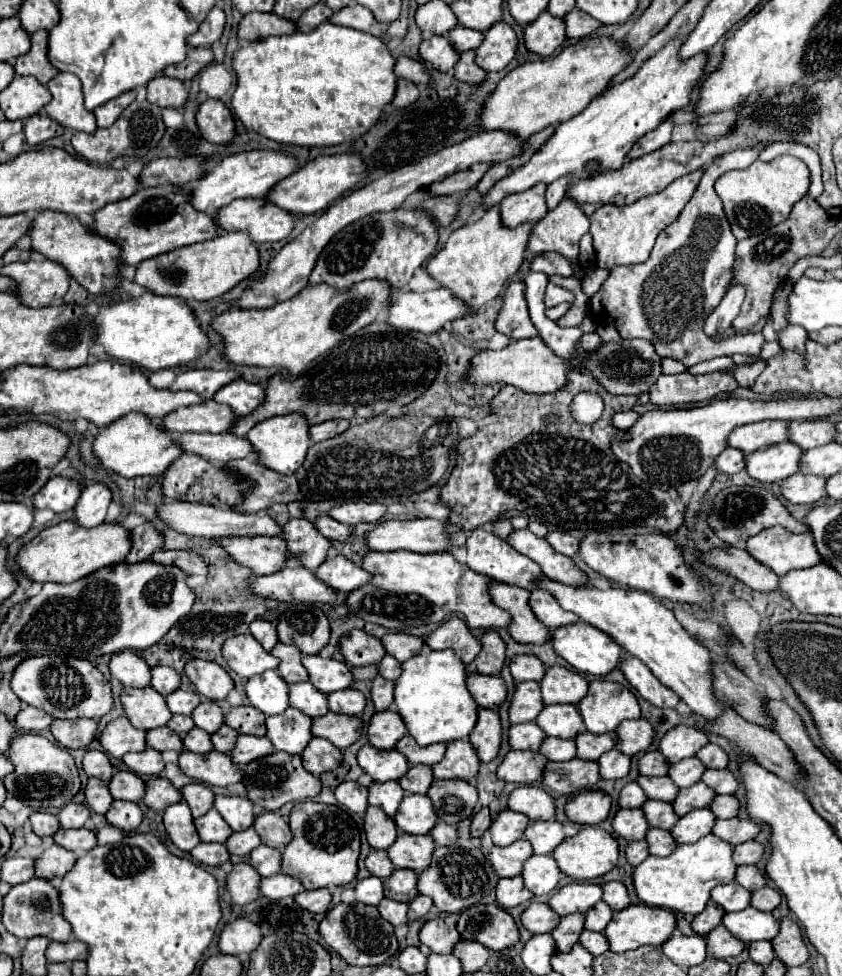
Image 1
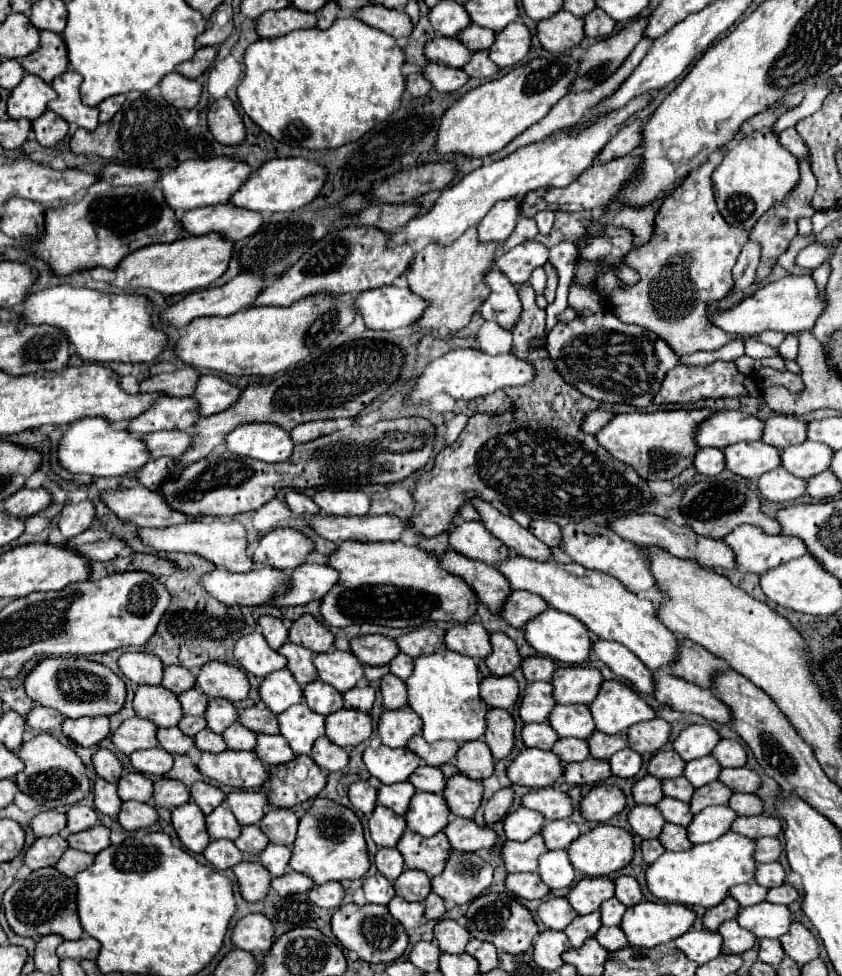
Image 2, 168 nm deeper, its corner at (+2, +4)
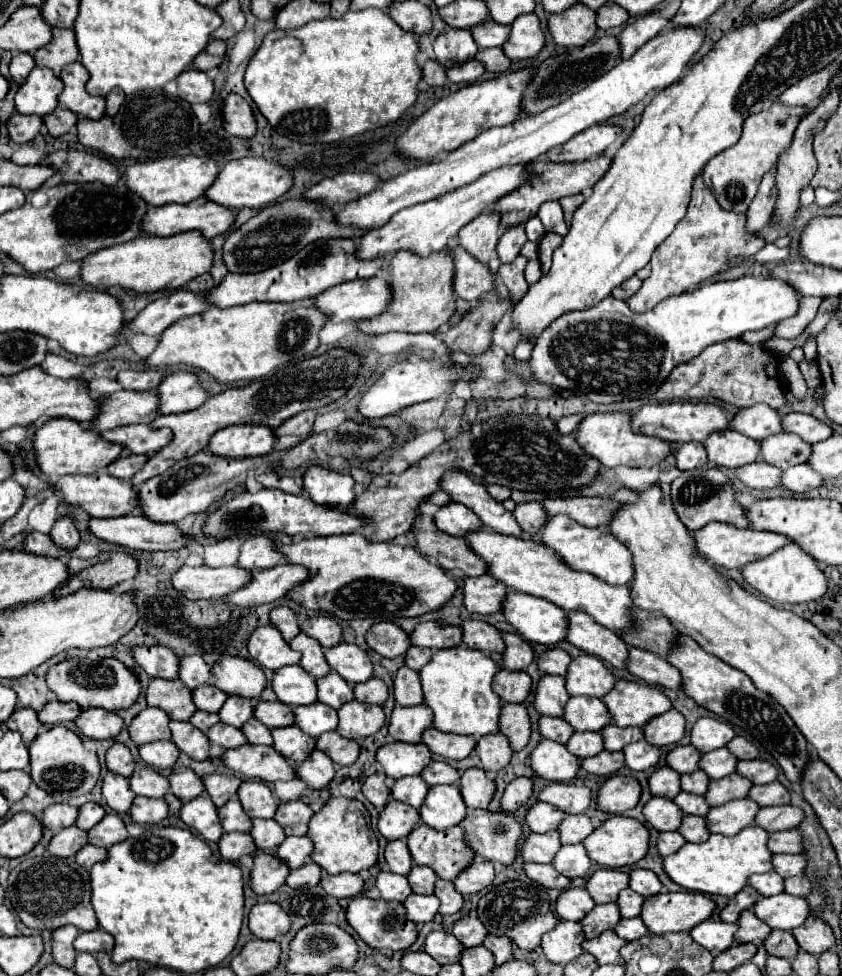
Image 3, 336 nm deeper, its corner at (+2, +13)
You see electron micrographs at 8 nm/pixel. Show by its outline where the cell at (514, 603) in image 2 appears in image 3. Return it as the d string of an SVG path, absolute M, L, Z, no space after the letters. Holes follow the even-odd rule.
M490 575L484 577L468 577L464 579L464 605L470 613L492 615L502 613L504 599L508 597L508 587L502 581L496 581Z

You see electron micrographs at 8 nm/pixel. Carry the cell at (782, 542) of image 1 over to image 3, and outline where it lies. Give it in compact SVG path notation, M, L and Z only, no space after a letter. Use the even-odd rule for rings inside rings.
M708 523L704 529L698 531L696 535L696 547L698 547L698 553L702 557L706 557L710 563L714 565L720 565L720 567L728 567L728 569L734 569L734 567L744 567L752 561L758 561L762 557L768 557L772 555L774 551L782 549L784 545L792 543L792 539L780 535L780 533L772 533L772 531L758 531L758 529L738 529L734 527L732 523Z

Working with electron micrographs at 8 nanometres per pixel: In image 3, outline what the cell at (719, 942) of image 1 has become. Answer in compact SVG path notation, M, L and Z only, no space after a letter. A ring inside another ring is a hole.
M742 911L738 917L738 931L734 935L736 943L762 943L768 937L768 931L772 931L764 921L760 921L752 911Z

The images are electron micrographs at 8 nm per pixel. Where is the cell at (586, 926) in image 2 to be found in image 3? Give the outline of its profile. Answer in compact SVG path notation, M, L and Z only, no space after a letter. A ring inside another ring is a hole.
M604 903L604 905L596 905L592 909L592 913L588 913L580 925L584 929L586 939L598 937L602 931L606 929L614 929L614 925L620 921L620 913L616 909L614 903Z

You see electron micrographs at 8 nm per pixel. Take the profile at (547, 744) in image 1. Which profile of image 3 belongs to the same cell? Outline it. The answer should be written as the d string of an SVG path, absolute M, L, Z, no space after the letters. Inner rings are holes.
M572 733L572 737L566 743L566 749L572 751L576 757L584 759L590 755L596 755L604 749L604 741L600 733Z

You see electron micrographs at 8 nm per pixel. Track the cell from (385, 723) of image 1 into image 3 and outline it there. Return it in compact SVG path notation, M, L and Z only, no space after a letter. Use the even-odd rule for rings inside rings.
M396 705L390 715L388 733L396 741L406 743L418 743L420 733L432 725L432 711L426 705L414 705L414 707L400 707Z

